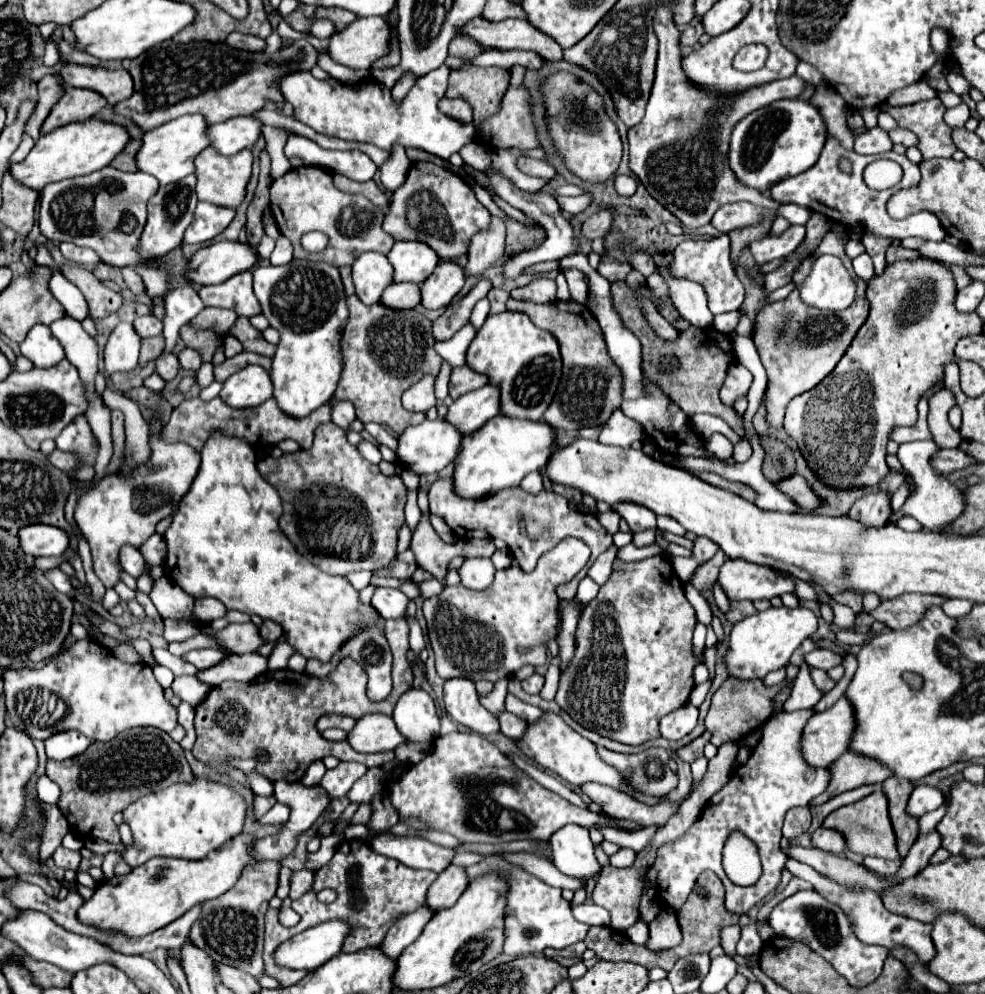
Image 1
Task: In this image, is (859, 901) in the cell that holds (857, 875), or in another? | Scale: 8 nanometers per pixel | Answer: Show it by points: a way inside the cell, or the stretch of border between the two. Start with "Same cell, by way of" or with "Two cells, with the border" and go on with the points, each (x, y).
Two cells, with the border (830, 879), (836, 880), (836, 883), (844, 884), (844, 887), (860, 887), (861, 890), (875, 891), (881, 895)

